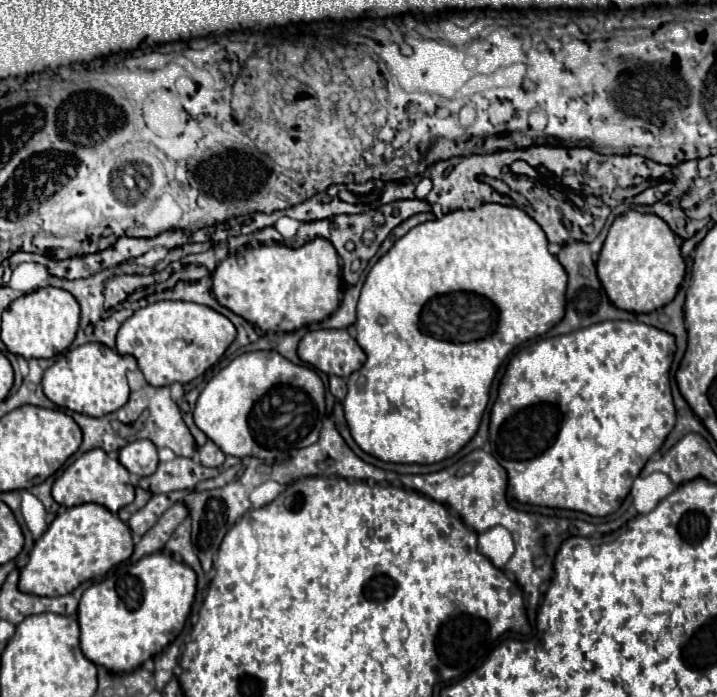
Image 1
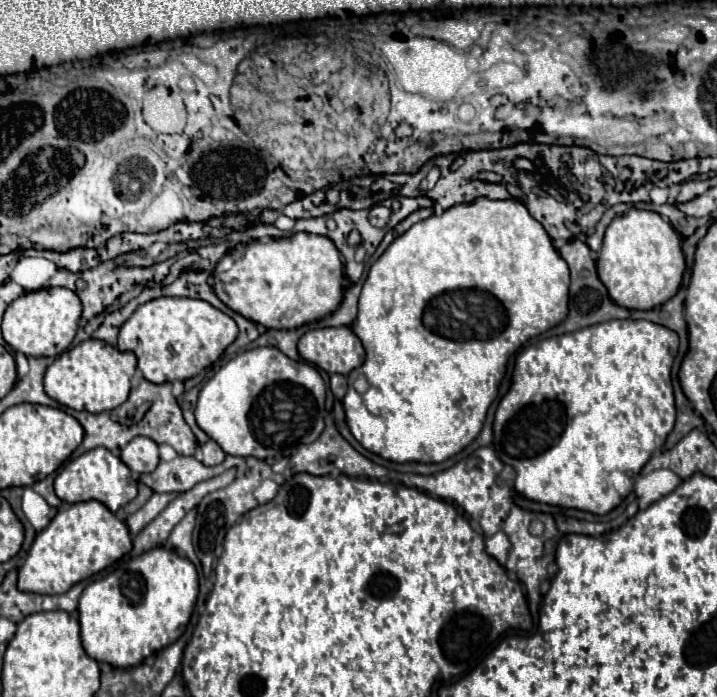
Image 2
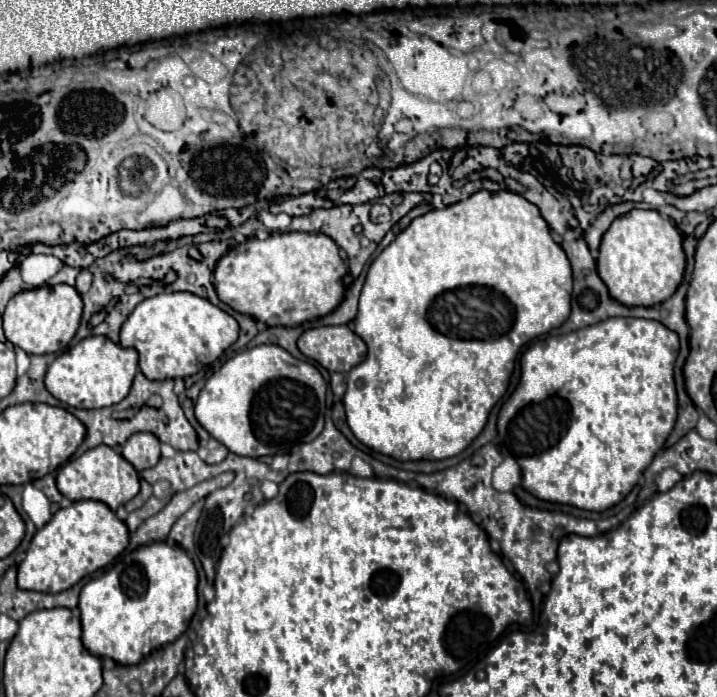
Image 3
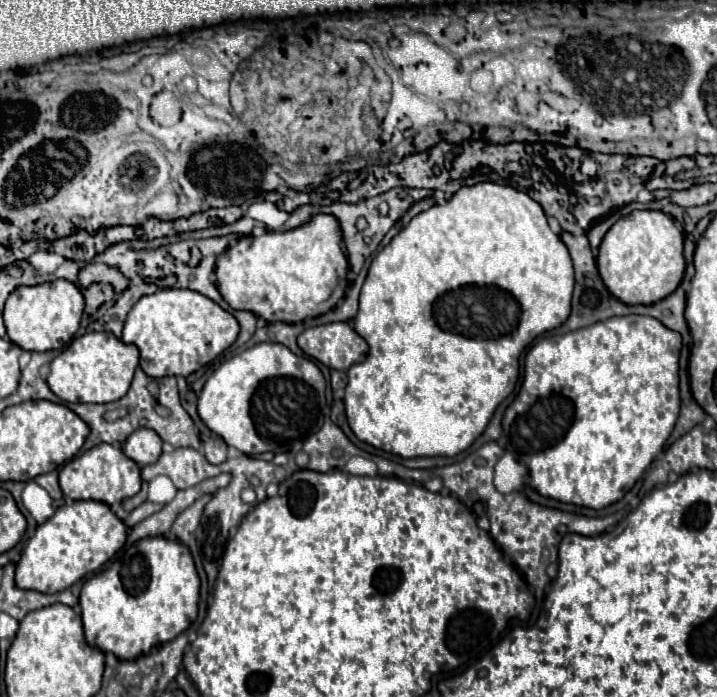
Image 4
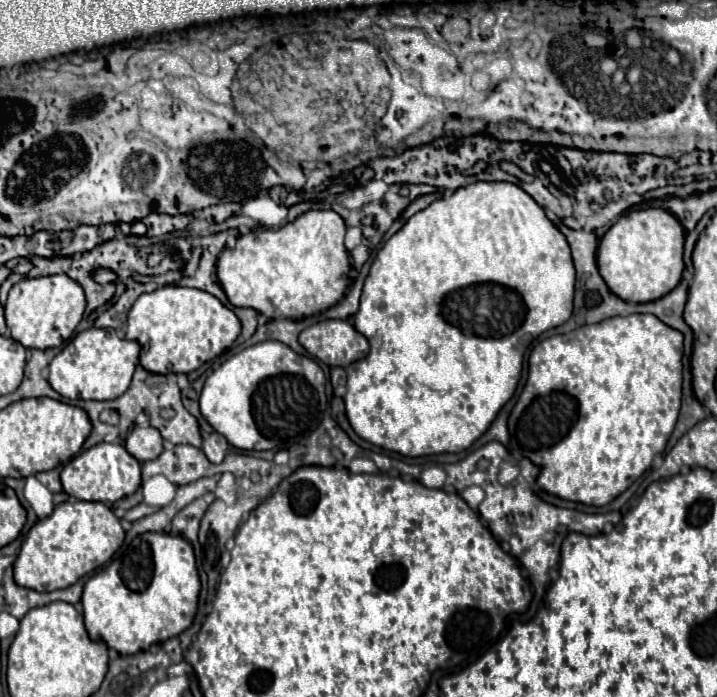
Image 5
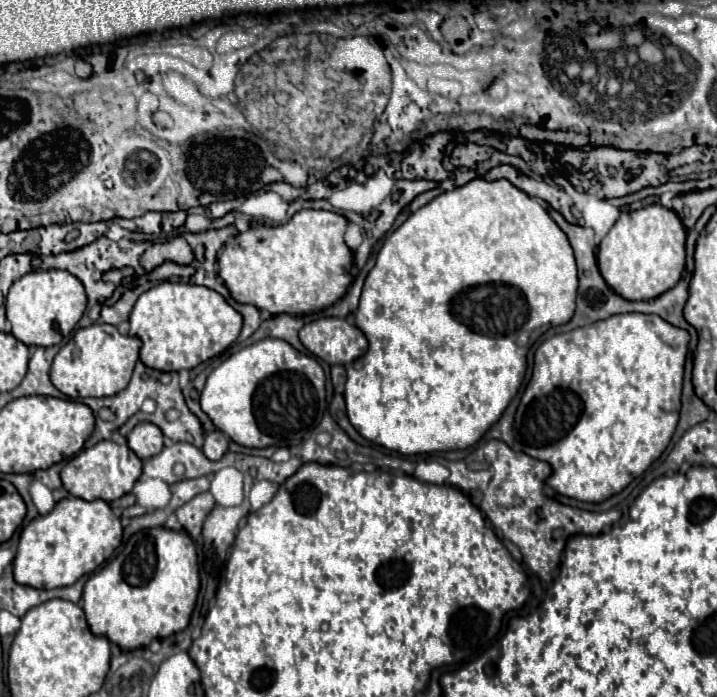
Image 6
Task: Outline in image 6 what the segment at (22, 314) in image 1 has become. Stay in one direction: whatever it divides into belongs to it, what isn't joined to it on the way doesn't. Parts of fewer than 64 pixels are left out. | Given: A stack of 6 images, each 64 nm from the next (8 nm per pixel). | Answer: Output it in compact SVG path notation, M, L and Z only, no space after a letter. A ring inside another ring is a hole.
M38 270L18 278L6 296L6 318L12 324L12 336L26 346L56 346L70 336L86 310L82 282L64 270Z

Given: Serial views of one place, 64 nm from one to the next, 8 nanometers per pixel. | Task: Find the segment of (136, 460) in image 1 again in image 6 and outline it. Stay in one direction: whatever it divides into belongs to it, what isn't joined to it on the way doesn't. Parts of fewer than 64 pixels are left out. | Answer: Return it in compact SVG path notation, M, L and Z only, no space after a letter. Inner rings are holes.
M140 422L130 434L128 434L128 446L138 458L150 458L162 450L164 434L158 426L150 422Z

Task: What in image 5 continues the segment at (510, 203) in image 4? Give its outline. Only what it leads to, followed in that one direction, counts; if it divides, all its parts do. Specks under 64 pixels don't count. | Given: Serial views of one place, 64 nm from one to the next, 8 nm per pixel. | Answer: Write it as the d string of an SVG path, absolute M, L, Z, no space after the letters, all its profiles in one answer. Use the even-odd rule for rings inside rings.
M476 182L470 186L458 188L452 194L446 194L444 198L432 202L426 210L416 212L380 248L362 288L360 310L354 316L354 328L362 336L366 336L366 340L370 342L370 354L364 360L354 362L346 368L348 384L346 384L344 402L346 402L346 416L350 420L350 426L366 442L390 452L398 452L408 458L442 454L442 452L452 454L452 452L466 450L476 438L480 438L488 430L498 410L516 392L520 372L522 372L524 352L532 344L532 340L538 338L542 332L564 324L570 318L572 300L574 300L574 282L576 282L574 264L572 264L570 248L568 248L568 242L564 240L564 234L546 218L544 208L538 202L534 202L534 198L516 184Z

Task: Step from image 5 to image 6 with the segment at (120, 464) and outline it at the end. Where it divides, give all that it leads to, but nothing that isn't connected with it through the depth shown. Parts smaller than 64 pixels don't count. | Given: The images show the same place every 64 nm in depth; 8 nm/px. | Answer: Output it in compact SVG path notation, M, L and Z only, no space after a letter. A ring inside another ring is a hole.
M102 440L102 442L94 444L92 448L82 450L78 456L70 458L60 472L60 478L70 496L76 496L82 500L100 498L100 500L112 502L116 498L132 492L136 480L140 478L140 472L142 472L142 460L126 444Z

